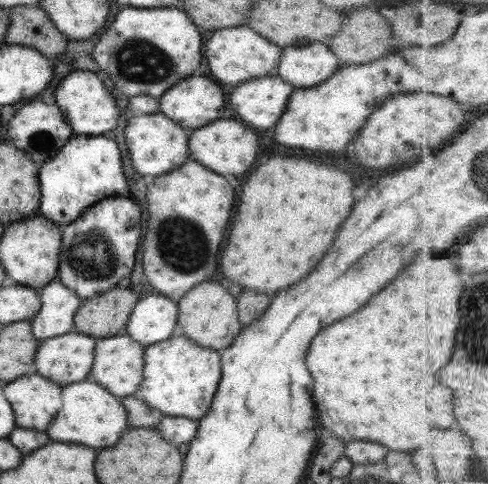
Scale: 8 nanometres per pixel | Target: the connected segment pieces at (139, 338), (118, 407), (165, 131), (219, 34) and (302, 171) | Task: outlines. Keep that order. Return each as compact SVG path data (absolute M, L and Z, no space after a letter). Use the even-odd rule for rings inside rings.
M154 292L141 297L129 313L124 332L143 347L169 338L176 325L176 303Z
M79 381L61 388L63 406L51 419L46 434L53 442L77 442L87 448L107 448L119 440L121 430L127 428L126 412L119 399L111 396L102 386L92 381Z
M163 113L134 116L127 119L123 136L133 170L141 176L159 176L189 160L188 133Z
M246 25L236 27L222 28L216 30L215 34L207 40L207 44L203 46L203 66L207 64L209 74L225 84L235 84L237 86L249 78L259 78L259 76L267 76L269 72L274 74L275 66L279 62L279 48L269 44L267 40L263 40L261 36L257 36Z
M269 158L247 176L239 192L239 204L235 206L235 216L227 232L229 236L219 256L219 270L223 278L231 284L239 284L241 288L245 286L267 296L274 296L275 290L301 282L335 238L339 224L347 218L353 204L351 188L351 178L335 168L297 158Z

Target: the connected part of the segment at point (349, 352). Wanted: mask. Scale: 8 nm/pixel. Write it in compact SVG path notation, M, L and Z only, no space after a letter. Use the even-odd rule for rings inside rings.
M433 258L433 260L415 260L411 262L409 266L405 266L397 278L393 282L389 282L383 290L379 290L375 296L371 296L363 308L355 310L351 316L347 318L341 318L333 324L329 324L327 328L323 328L319 334L313 336L311 340L311 346L305 354L305 364L307 364L307 370L311 374L311 396L313 396L313 402L315 402L315 410L317 410L317 418L319 418L319 424L331 432L335 438L341 438L343 442L349 442L349 440L367 440L367 442L377 442L377 444L383 444L385 448L389 450L397 450L407 452L407 450L413 451L413 448L417 446L423 446L423 432L429 432L429 446L431 446L431 432L437 430L437 428L455 428L457 420L455 420L455 414L453 414L453 388L445 386L443 382L439 382L435 378L435 374L451 360L453 356L453 348L455 348L455 334L457 334L457 328L461 324L459 320L459 298L461 298L461 292L463 292L463 278L459 276L459 270L457 266L449 260L449 258Z

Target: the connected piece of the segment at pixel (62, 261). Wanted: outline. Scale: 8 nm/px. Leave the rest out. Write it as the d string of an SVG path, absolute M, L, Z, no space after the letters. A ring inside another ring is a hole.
M123 196L101 199L84 208L61 232L56 280L73 290L81 300L96 297L116 287L117 281L127 276L133 268L137 242L141 236L139 218L141 212L137 204ZM85 240L91 242L85 244Z

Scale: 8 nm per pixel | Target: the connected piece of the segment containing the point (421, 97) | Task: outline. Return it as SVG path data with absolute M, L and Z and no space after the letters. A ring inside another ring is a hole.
M397 94L383 102L379 110L367 116L365 126L353 140L353 148L363 168L403 168L407 166L405 162L411 156L431 156L443 150L445 146L453 144L453 138L463 130L465 120L467 116L463 106L451 98L435 94ZM391 154L395 162L391 162Z

